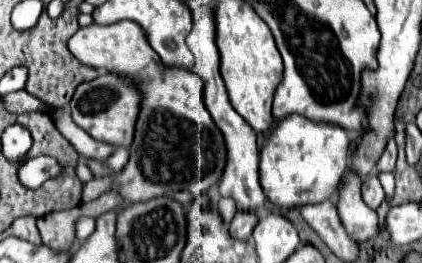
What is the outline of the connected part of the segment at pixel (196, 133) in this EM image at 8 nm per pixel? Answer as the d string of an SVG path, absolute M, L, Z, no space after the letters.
M115 22L109 26L91 24L79 28L69 38L69 50L81 64L107 70L133 82L141 94L141 110L137 114L127 168L107 178L93 178L87 182L83 186L83 202L91 202L111 188L123 196L125 204L131 204L179 192L181 188L187 188L193 194L203 194L219 182L227 160L225 142L223 134L219 134L219 128L215 128L215 122L207 114L203 84L195 72L169 70L163 66L135 22Z

